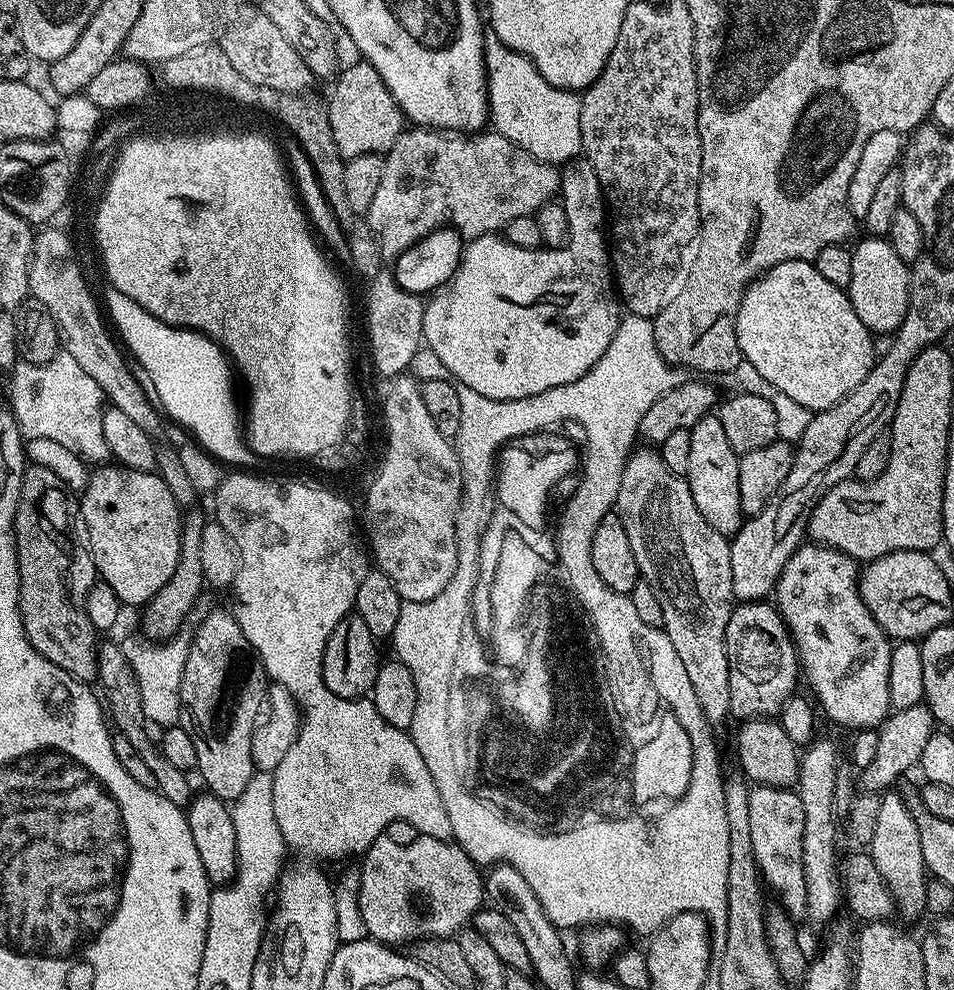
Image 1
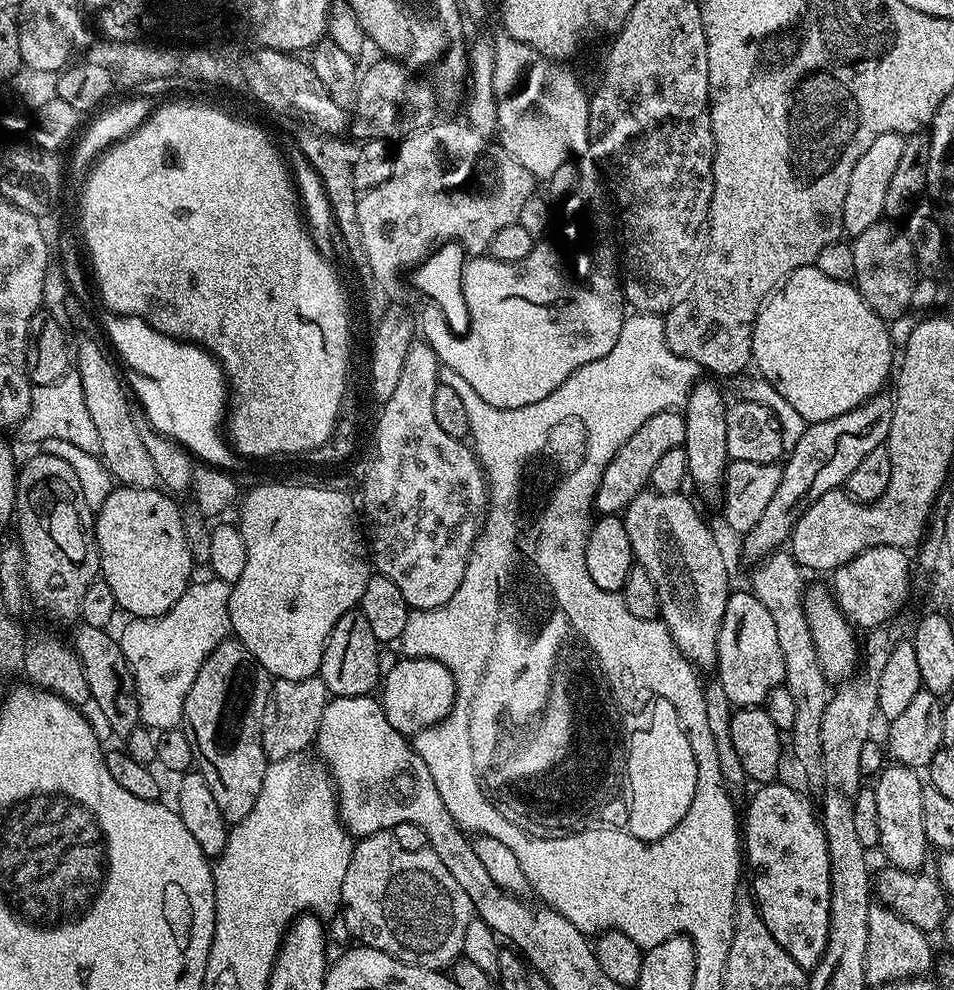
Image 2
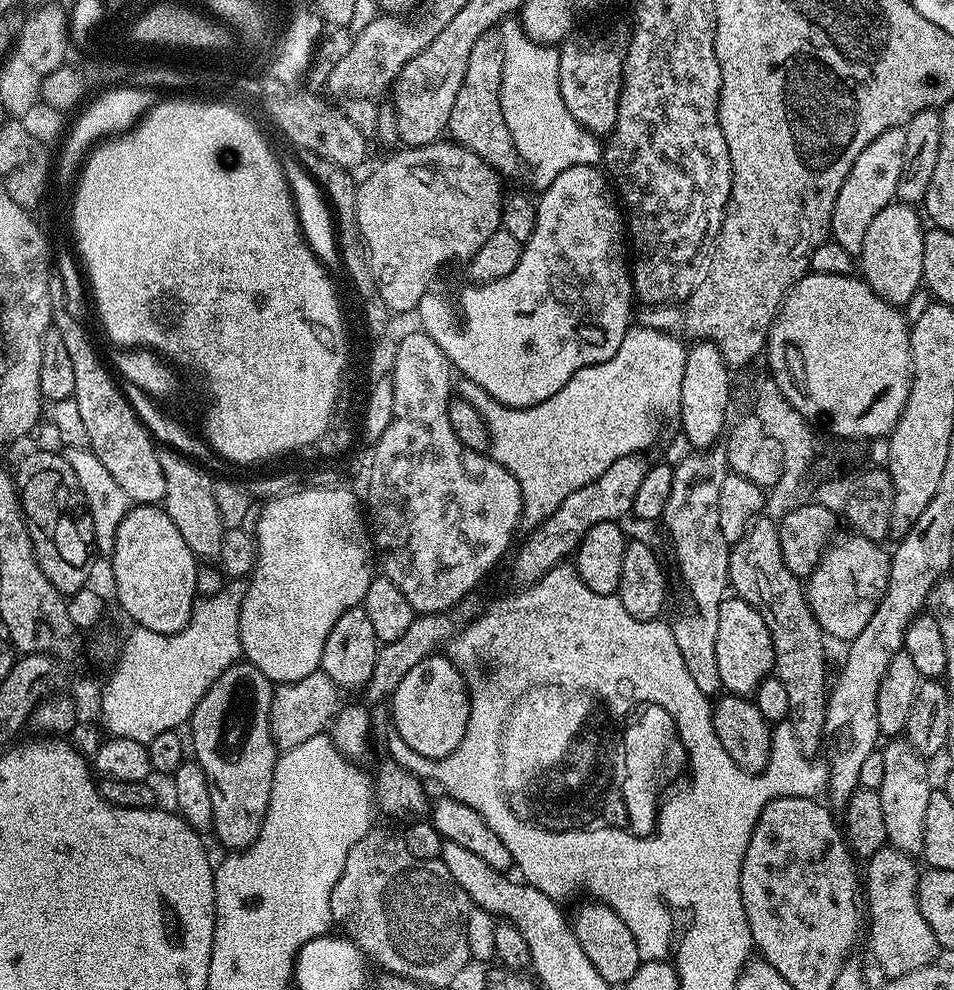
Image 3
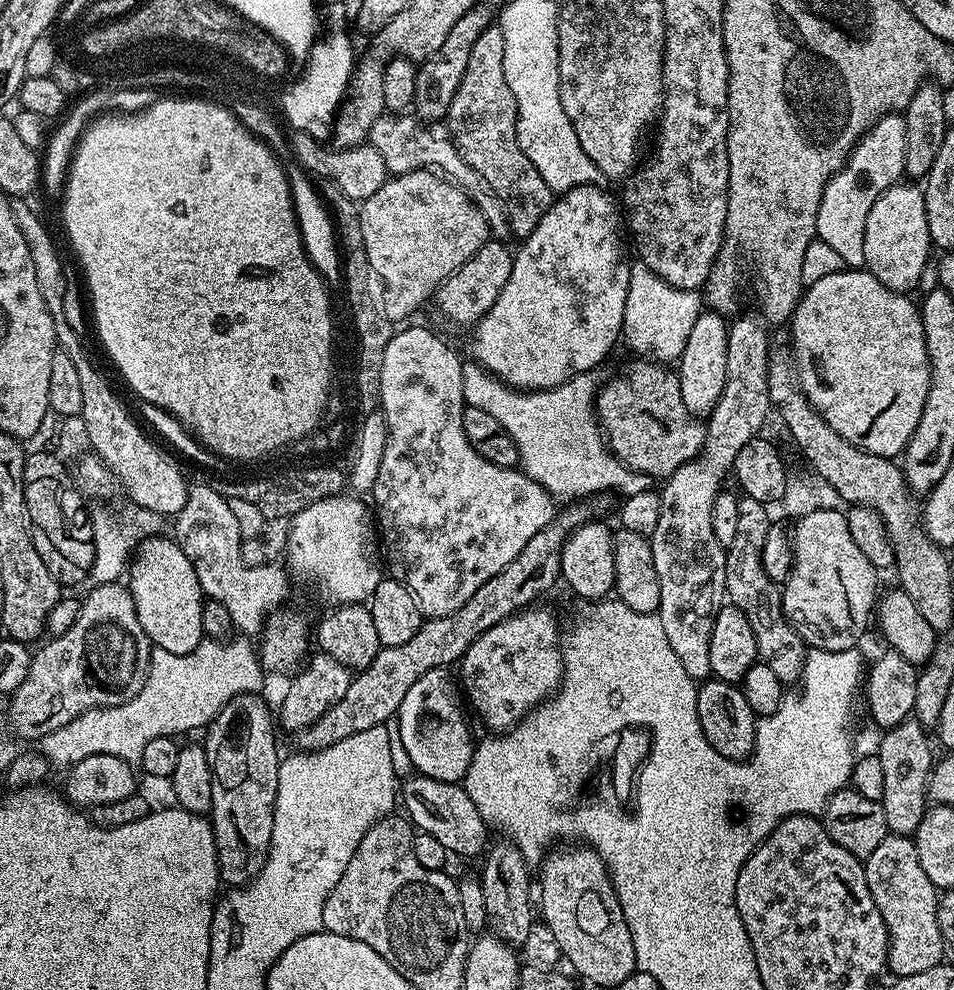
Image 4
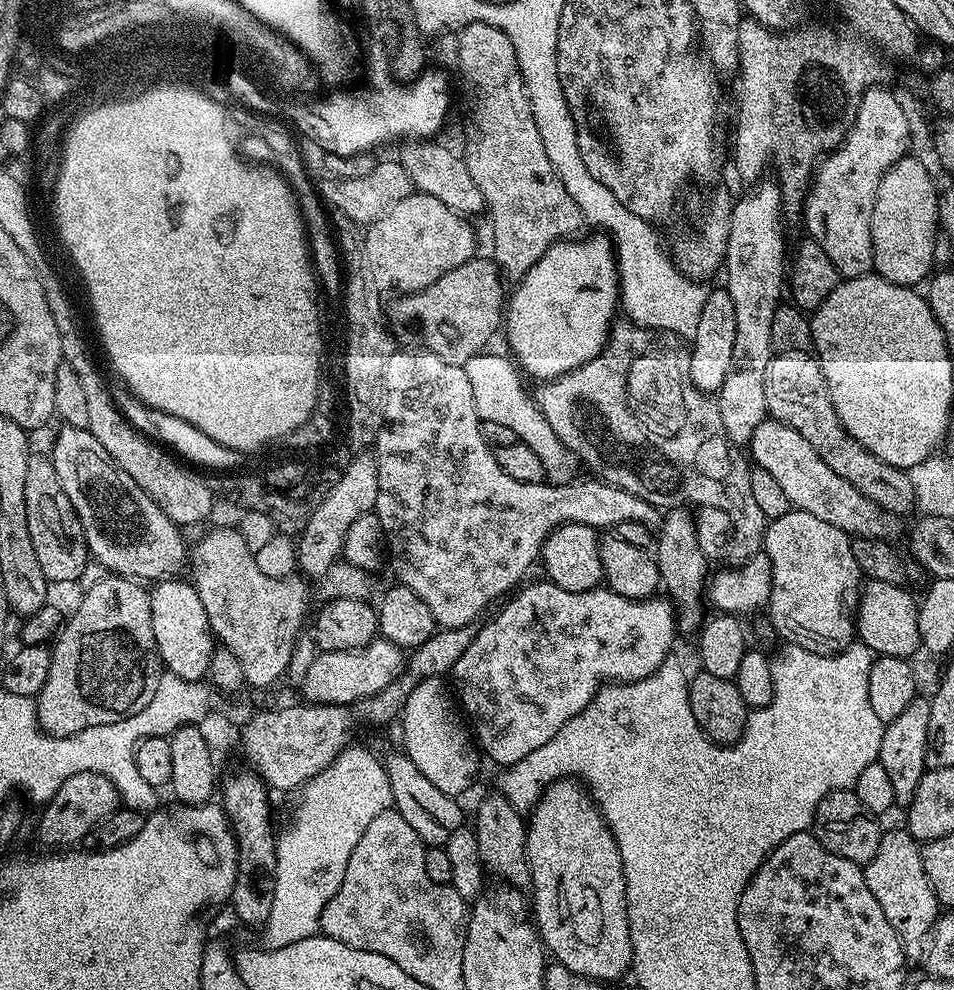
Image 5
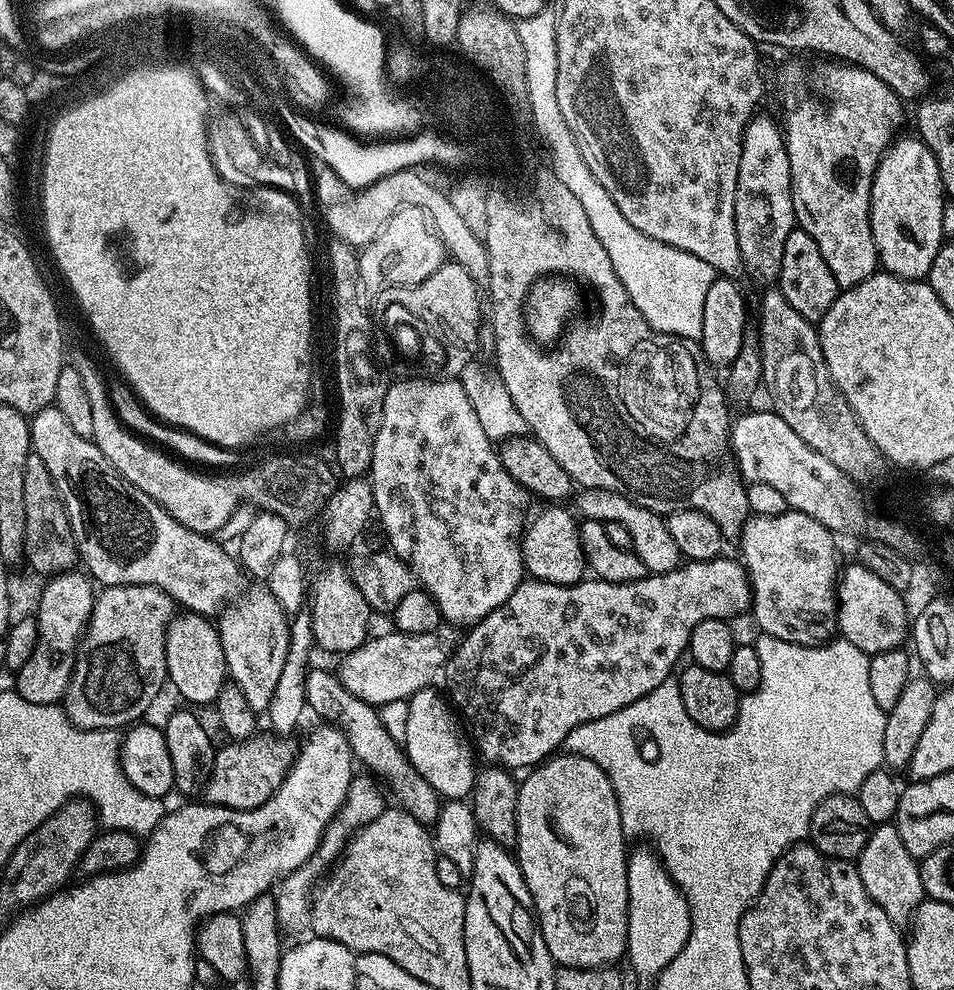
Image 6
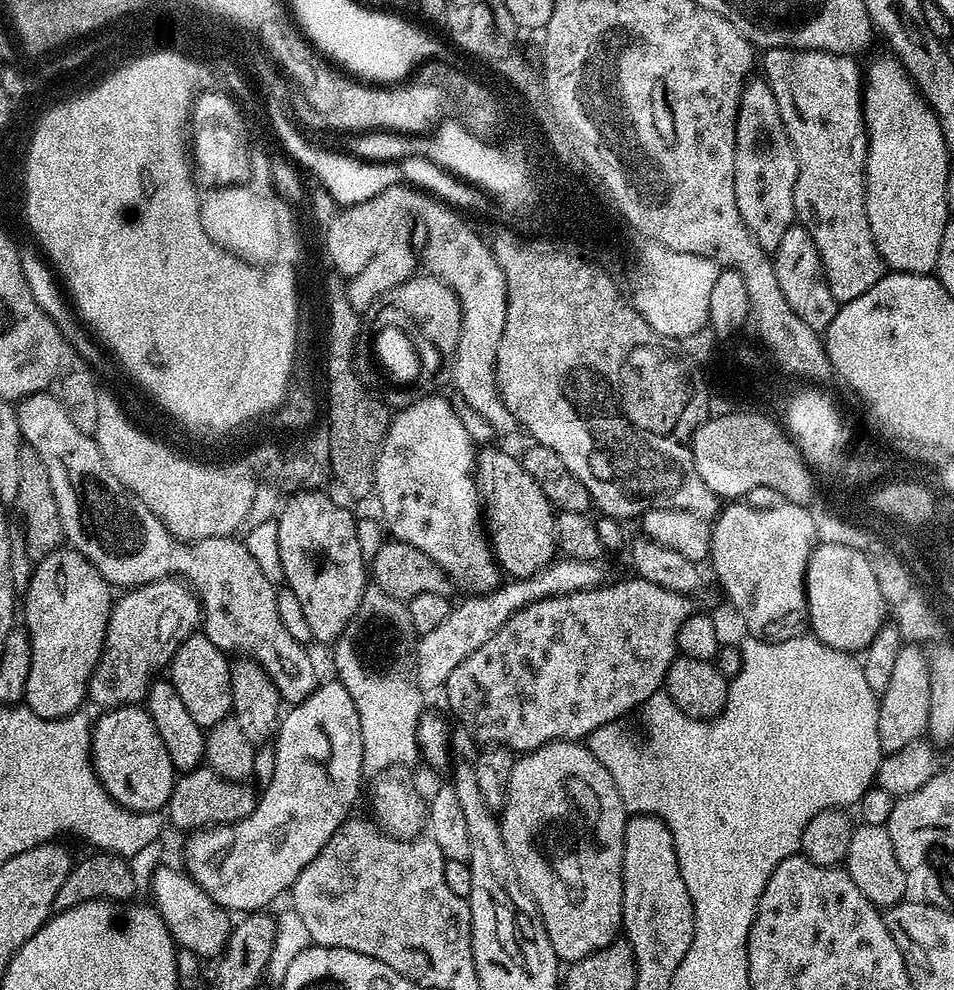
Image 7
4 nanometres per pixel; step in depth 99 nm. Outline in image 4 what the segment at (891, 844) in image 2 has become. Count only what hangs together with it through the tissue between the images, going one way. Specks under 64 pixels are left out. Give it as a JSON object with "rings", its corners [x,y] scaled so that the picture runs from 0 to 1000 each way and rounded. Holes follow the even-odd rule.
{"rings":[[[959,725],[947,727],[941,733],[930,736],[922,747],[920,763],[925,770],[925,779],[929,782],[927,799],[927,821],[929,834],[936,844],[956,844],[966,830],[974,815],[973,785],[979,775],[979,763],[973,753],[971,735]]]}

